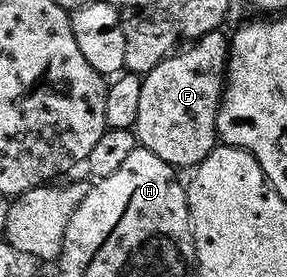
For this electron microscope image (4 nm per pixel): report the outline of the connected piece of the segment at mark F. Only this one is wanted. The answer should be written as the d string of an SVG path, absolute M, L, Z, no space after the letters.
M222 30L208 32L203 38L191 41L187 50L179 49L171 53L143 77L140 109L136 111L132 127L134 136L137 145L148 148L148 152L156 152L156 156L160 156L160 160L164 160L169 166L193 168L205 160L208 152L214 150L218 133L218 105L222 99L228 61L228 38L224 35Z

